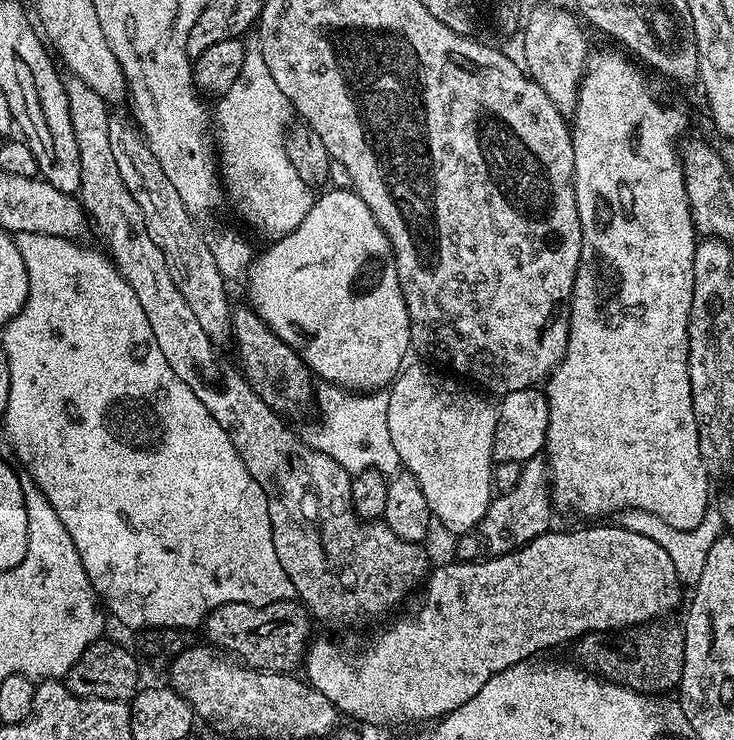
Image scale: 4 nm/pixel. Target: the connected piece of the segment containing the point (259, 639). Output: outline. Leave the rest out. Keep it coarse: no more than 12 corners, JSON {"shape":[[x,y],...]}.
{"shape":[[291,599],[223,604],[205,616],[213,649],[292,674],[314,636]]}

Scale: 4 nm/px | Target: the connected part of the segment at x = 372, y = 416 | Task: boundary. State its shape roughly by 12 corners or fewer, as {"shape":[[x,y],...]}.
{"shape":[[315,389],[317,452],[349,474],[401,471],[387,391]]}

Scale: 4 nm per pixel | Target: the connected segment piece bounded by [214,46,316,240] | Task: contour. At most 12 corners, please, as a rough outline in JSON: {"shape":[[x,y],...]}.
{"shape":[[249,47],[214,136],[239,214],[292,233],[315,193],[288,160],[294,109]]}

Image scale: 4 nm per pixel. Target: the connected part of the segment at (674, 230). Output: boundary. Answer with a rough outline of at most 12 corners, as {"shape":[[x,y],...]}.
{"shape":[[593,51],[552,502],[708,513],[688,116]]}

